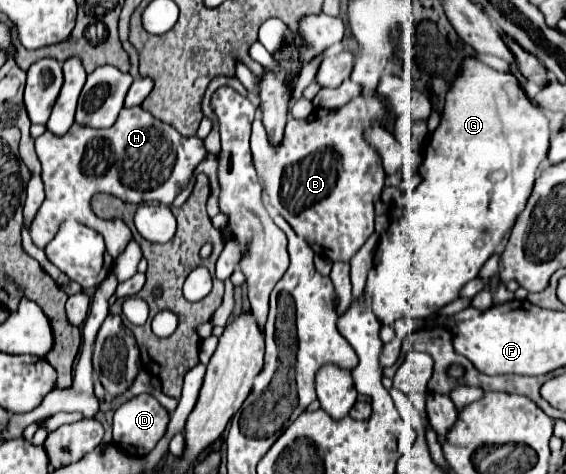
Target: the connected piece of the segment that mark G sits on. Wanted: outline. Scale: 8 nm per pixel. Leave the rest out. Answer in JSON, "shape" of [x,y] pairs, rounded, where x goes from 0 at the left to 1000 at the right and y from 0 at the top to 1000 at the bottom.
{"shape":[[[846,120],[822,124],[818,137],[814,137],[814,154],[804,162],[804,171],[800,171],[800,179],[790,196],[779,259],[769,272],[769,281],[758,289],[751,340],[744,348],[747,386],[740,390],[740,399],[733,407],[719,411],[719,424],[716,424],[712,441],[694,441],[691,445],[691,458],[694,458],[691,475],[670,504],[670,517],[666,517],[666,530],[663,530],[663,542],[659,542],[659,559],[655,559],[652,580],[648,580],[648,601],[645,601],[648,618],[645,622],[652,627],[655,656],[663,660],[663,669],[677,686],[691,686],[698,673],[716,669],[716,665],[730,669],[730,673],[751,673],[751,669],[765,665],[772,652],[786,648],[786,639],[797,639],[807,627],[807,618],[786,618],[786,593],[832,593],[832,589],[845,582],[850,563],[875,534],[875,521],[885,513],[892,487],[899,487],[906,479],[917,445],[924,445],[924,432],[931,428],[931,420],[938,411],[938,399],[942,399],[942,386],[945,386],[949,352],[956,348],[956,340],[966,335],[966,319],[970,319],[970,251],[956,238],[952,226],[945,226],[938,217],[938,209],[917,184],[917,171],[906,158],[882,154],[882,150],[867,146]]]}

